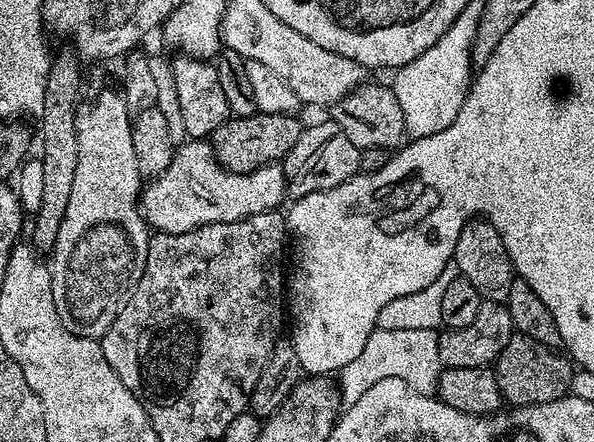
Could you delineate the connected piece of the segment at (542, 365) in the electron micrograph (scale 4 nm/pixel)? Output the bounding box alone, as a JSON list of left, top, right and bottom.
[494,334,574,406]

